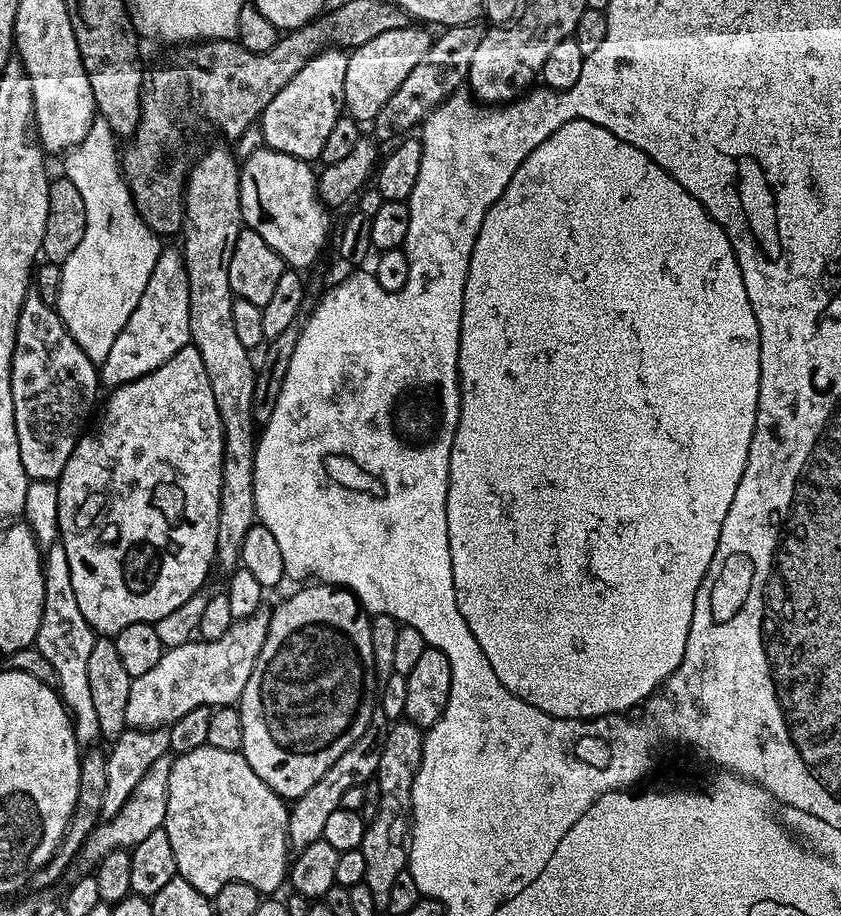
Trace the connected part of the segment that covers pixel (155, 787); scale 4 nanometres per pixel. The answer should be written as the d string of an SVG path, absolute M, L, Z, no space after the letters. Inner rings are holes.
M167 755L157 758L150 765L150 770L146 770L146 774L142 774L138 786L134 786L130 798L126 798L126 806L122 806L122 810L118 810L118 814L107 817L99 823L86 838L85 844L79 853L81 861L85 860L89 866L95 866L100 863L102 858L106 858L106 854L131 850L136 847L138 842L142 842L142 838L147 838L150 834L154 834L154 830L164 826L172 761L173 757Z

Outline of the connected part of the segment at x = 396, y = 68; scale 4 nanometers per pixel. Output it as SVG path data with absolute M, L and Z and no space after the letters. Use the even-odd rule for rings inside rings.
M409 26L395 28L378 34L378 38L370 38L362 46L348 52L348 65L346 66L346 86L344 87L344 108L347 115L353 116L358 122L375 121L380 115L382 106L398 86L402 86L402 78L418 66L422 54L434 39L433 33L424 26Z

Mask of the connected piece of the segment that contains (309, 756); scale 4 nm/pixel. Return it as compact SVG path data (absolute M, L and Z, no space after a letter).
M316 582L313 585L313 588L304 588L301 592L294 593L289 600L284 600L277 606L276 613L274 611L271 613L266 642L262 642L258 662L254 662L254 670L238 701L242 718L242 742L244 743L242 754L254 770L254 774L258 774L258 778L262 778L266 786L270 786L288 802L306 794L306 790L310 790L310 786L314 786L314 782L318 782L318 778L322 778L322 774L326 774L326 770L330 770L330 766L334 766L334 762L338 762L338 758L342 758L342 754L346 754L346 750L350 750L350 746L354 746L354 742L358 742L362 734L366 734L366 726L370 726L372 714L378 708L378 677L374 662L374 645L370 642L372 621L369 613L364 611L360 601L348 589L323 582Z

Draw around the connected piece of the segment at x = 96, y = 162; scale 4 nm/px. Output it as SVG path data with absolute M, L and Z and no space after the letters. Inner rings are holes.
M97 118L93 120L83 142L71 149L64 160L65 177L80 188L82 202L86 202L86 234L82 234L78 250L74 250L74 254L70 254L61 267L62 286L54 307L74 342L97 366L104 361L106 354L110 354L114 338L118 338L122 326L126 326L130 314L134 314L134 306L138 306L138 298L142 298L142 290L146 290L154 262L158 262L162 251L161 237L148 229L132 200L132 191L120 169L122 160L118 152L116 156L116 143L117 137L107 120Z

